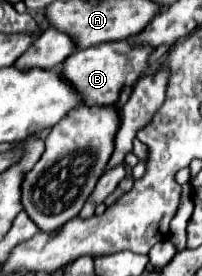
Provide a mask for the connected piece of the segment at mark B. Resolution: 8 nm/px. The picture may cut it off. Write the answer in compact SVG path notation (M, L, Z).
M125 40L105 42L105 44L97 44L93 48L75 50L69 58L65 58L59 64L57 70L63 76L63 80L79 92L83 104L105 106L105 104L117 102L123 86L133 86L141 78L141 74L147 70L147 58L151 52L153 52L153 48L131 46Z

